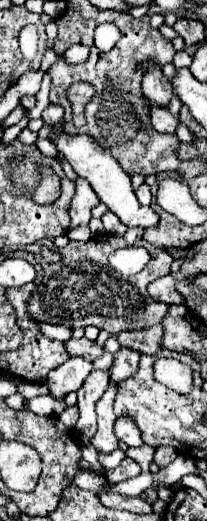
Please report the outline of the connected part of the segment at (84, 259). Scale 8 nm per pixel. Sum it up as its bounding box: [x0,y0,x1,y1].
[28,234,172,334]

